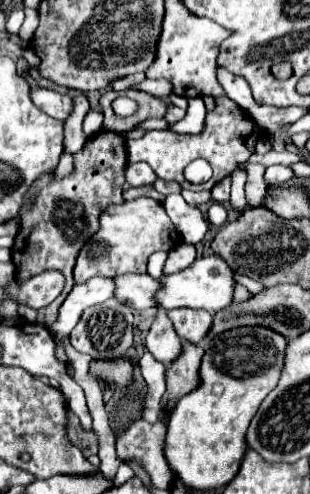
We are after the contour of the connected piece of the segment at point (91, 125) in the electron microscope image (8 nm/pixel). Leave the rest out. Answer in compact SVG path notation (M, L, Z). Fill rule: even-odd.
M89 110L89 114L83 120L83 132L85 134L97 134L103 126L103 114L97 110Z

